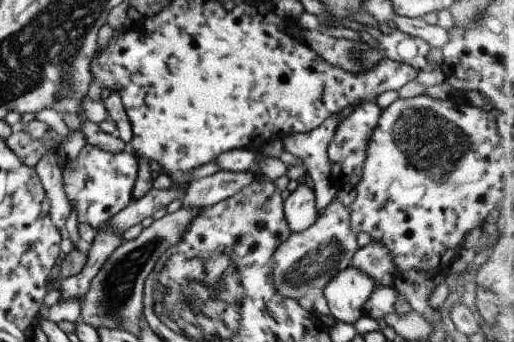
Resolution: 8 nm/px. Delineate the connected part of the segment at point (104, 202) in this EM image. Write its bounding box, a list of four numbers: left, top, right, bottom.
[61,144,138,230]

